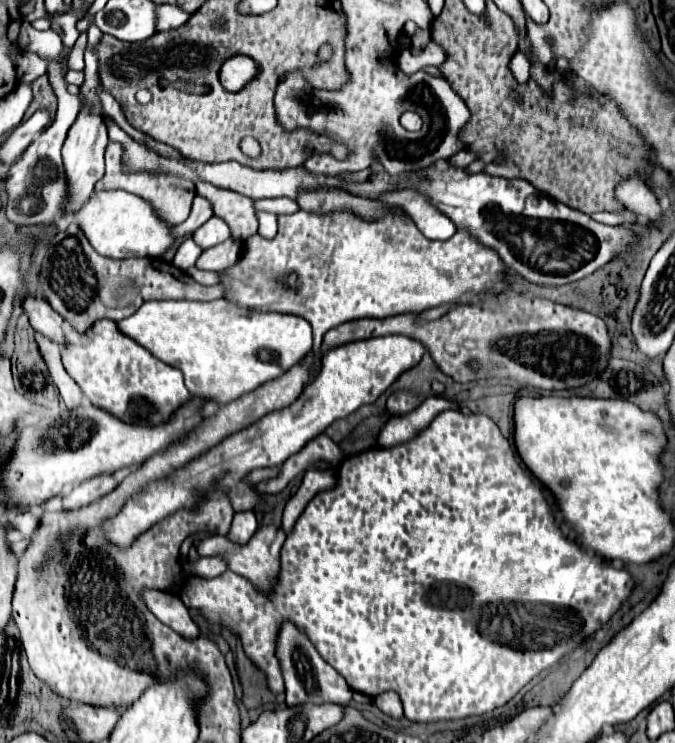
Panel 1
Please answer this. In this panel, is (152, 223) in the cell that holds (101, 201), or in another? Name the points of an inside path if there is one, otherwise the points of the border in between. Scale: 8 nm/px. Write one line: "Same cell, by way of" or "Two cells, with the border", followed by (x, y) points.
Same cell, by way of (127, 217)

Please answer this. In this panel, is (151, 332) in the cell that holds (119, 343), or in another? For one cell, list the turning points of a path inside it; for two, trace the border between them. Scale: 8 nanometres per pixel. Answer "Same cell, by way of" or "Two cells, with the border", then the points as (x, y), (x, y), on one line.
Two cells, with the border (117, 321), (120, 330), (126, 336), (138, 342), (140, 346), (145, 346), (162, 362), (170, 364), (174, 368), (179, 368), (184, 376)

